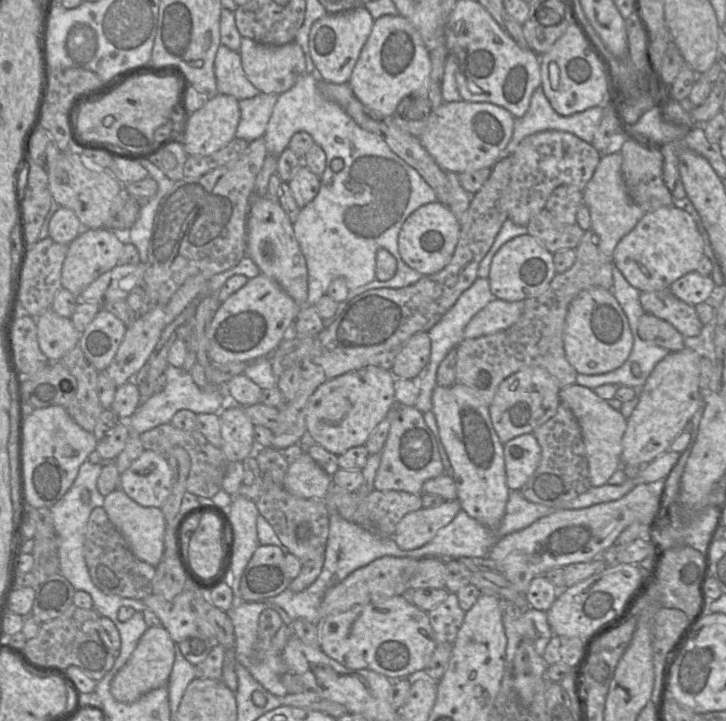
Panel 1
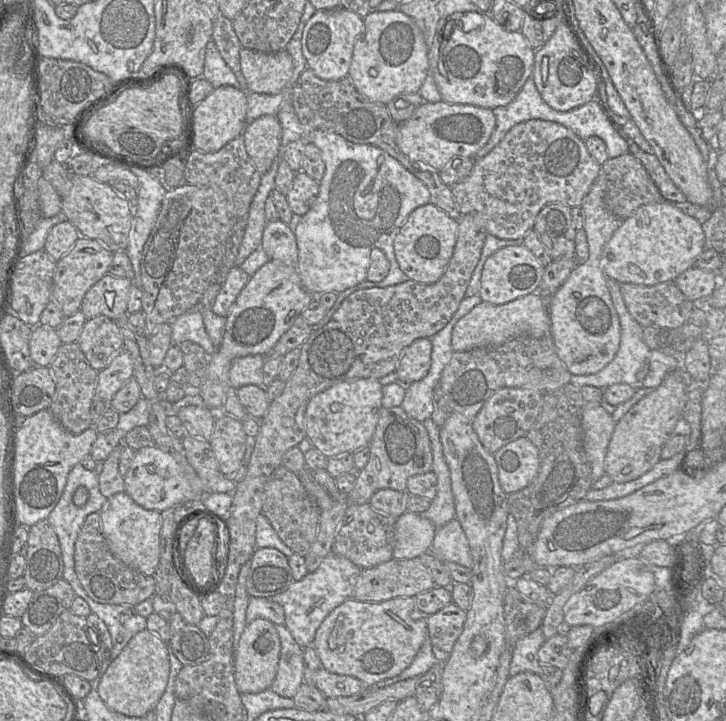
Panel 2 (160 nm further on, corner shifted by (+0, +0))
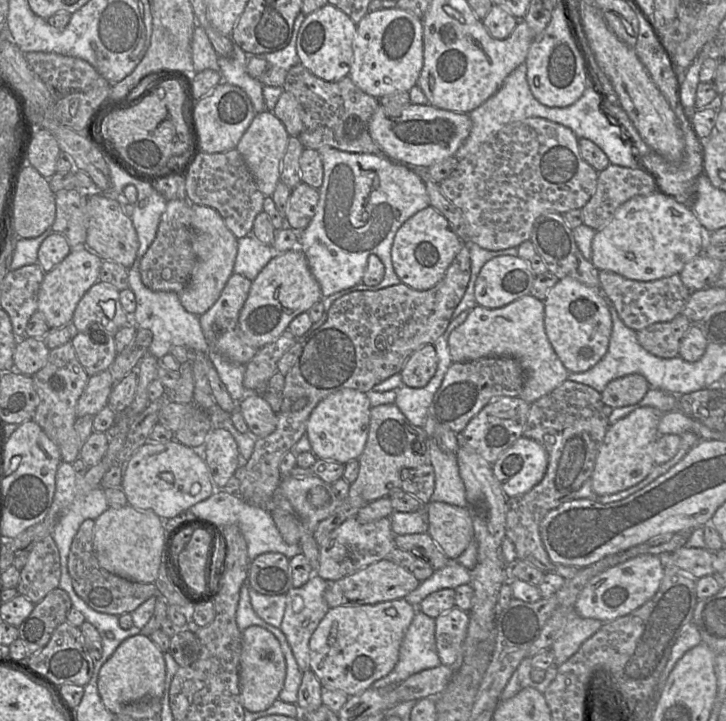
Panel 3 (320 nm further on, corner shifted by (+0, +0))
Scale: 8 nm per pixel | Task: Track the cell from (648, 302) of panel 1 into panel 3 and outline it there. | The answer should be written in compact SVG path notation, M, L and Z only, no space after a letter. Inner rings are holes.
M599 271L600 290L612 304L622 322L638 332L652 324L674 319L685 307L691 291L683 284L679 274L653 281L628 279L610 271Z

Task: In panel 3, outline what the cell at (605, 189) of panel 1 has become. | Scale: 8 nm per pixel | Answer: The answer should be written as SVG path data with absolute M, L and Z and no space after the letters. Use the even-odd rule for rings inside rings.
M566 277L549 290L544 300L545 332L569 372L585 372L606 354L612 331L609 302L600 289Z

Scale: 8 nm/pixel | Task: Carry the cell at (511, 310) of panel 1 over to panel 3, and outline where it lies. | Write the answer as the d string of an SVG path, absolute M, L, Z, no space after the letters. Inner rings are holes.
M527 294L506 306L489 309L476 305L448 338L452 362L488 356L510 356L521 365L525 381L519 395L530 405L568 380L569 371L554 351L545 332L544 302Z

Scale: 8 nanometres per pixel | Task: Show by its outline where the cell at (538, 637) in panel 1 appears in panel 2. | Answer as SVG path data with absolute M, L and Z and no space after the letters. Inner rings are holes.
M540 627L517 640L512 652L509 677L521 672L533 672L541 675L542 669L541 662L538 659L538 650L545 641L545 636Z

